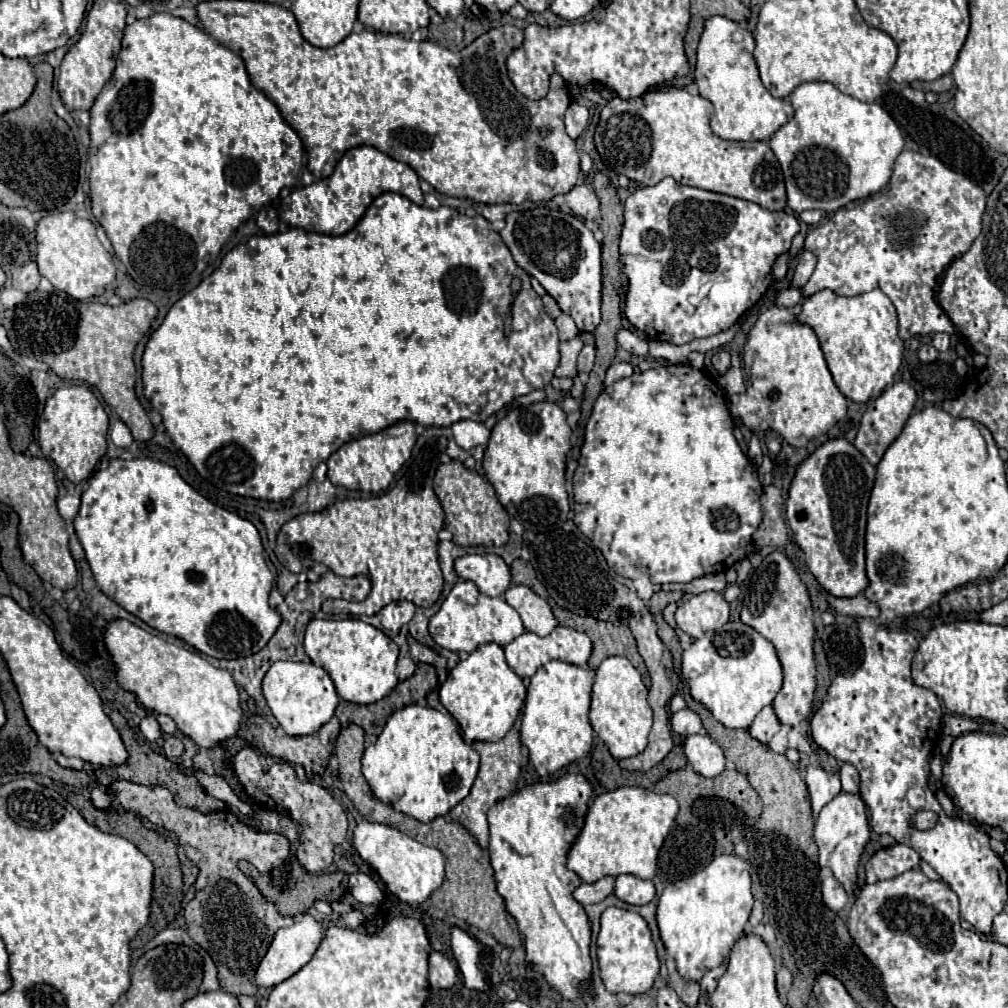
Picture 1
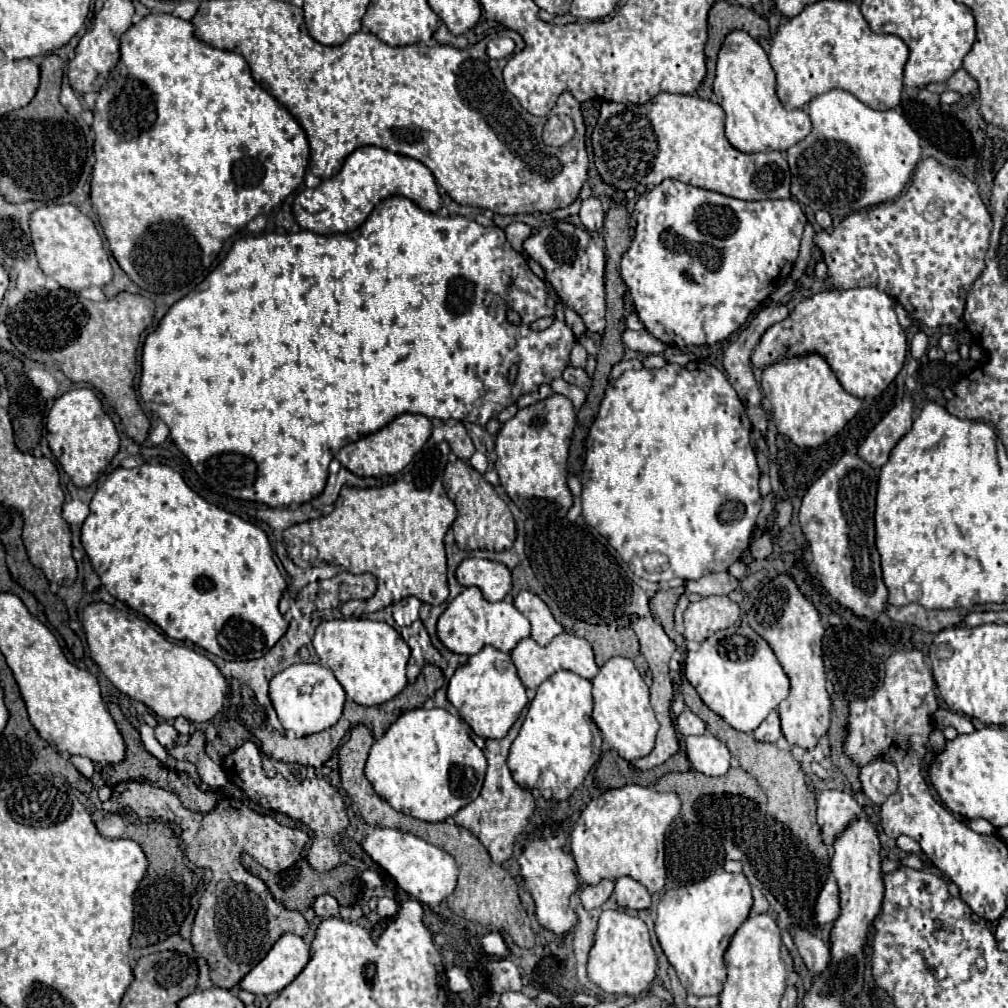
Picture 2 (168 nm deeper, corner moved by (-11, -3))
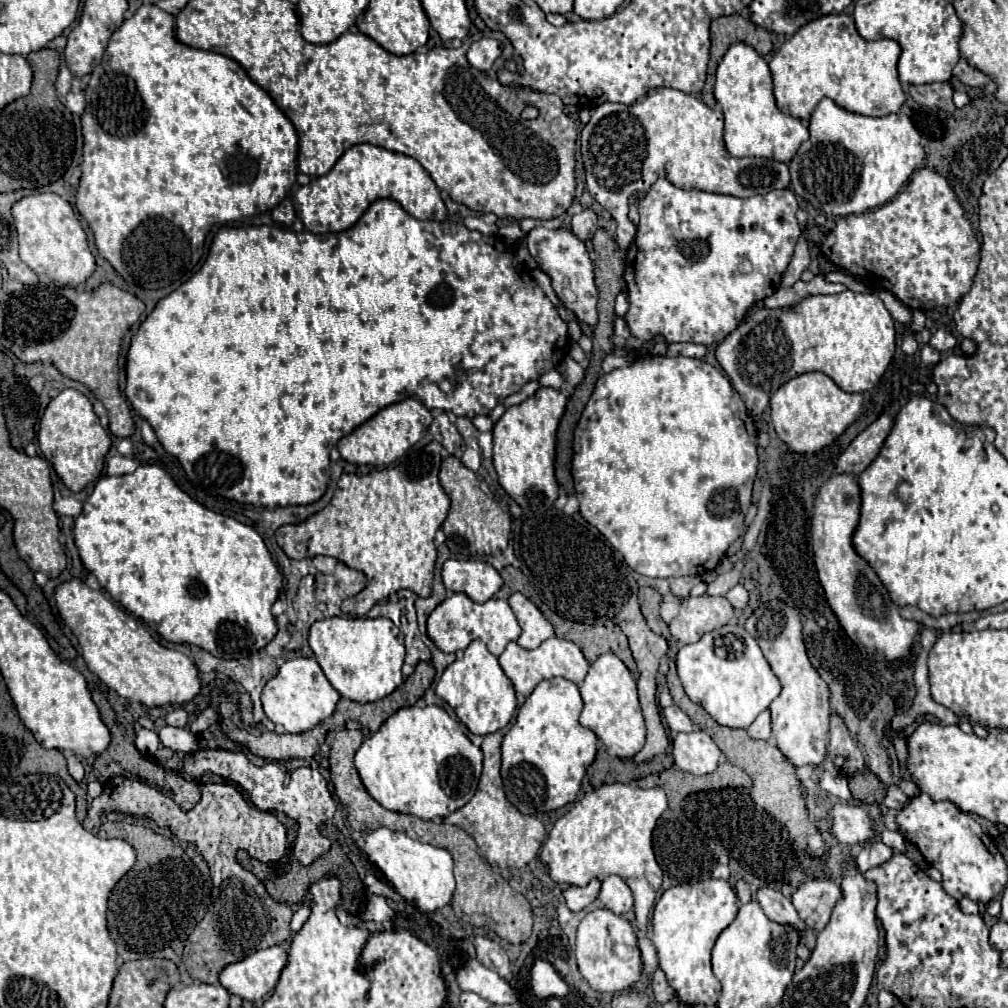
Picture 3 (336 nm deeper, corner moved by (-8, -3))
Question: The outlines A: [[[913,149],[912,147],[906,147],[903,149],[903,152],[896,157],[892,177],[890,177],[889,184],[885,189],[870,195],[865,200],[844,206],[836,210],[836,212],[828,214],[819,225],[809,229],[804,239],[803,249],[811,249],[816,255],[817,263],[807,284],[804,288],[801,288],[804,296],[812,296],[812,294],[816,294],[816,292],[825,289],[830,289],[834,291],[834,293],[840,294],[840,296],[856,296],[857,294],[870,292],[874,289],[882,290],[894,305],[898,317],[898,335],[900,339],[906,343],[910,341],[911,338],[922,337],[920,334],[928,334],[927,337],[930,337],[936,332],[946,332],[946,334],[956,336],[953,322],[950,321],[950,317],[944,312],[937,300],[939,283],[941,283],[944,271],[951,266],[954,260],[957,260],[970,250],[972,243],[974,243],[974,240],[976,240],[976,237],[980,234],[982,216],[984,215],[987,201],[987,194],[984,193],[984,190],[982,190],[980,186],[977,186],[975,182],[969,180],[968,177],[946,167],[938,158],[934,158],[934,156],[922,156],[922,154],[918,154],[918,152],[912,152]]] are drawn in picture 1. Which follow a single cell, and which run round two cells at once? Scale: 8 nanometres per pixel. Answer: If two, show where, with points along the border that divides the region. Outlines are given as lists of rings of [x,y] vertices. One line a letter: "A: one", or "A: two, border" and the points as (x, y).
A: one

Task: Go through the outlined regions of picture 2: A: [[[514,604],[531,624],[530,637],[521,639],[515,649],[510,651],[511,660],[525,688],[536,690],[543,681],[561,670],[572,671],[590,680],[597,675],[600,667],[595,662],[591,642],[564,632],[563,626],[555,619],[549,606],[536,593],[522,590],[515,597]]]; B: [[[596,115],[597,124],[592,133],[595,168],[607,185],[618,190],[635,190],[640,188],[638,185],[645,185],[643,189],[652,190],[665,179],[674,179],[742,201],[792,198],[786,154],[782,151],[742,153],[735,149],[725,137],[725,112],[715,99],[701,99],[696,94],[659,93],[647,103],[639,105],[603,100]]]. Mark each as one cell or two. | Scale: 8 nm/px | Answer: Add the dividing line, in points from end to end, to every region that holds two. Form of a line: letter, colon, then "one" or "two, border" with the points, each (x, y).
A: two, border (563, 632), (556, 634), (544, 645), (530, 637)
B: one

